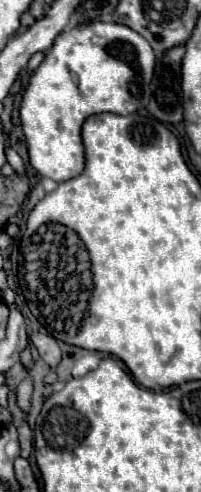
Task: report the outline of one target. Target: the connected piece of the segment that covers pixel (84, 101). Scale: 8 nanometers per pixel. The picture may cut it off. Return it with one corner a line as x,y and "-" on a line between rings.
95,21
91,25
73,27
71,31
61,33
55,39
55,47
47,51
43,63
35,69
29,81
29,87
23,91
19,108
23,133
29,143
31,165
43,177
51,177
57,183
77,177
85,169
85,149
83,149
83,139
81,139
83,121
95,113
109,111
109,113
119,113
119,115
131,115
139,107
145,107
151,97
149,83
153,79
153,69
155,69
155,53
151,45
127,25

